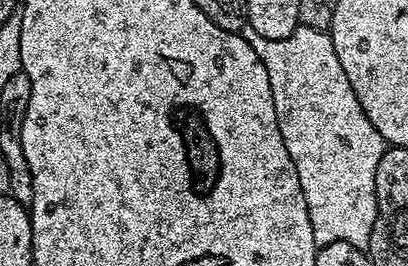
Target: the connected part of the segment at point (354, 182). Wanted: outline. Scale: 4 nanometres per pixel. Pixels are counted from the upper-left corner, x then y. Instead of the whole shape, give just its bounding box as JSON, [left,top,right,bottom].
[240,26,387,250]

